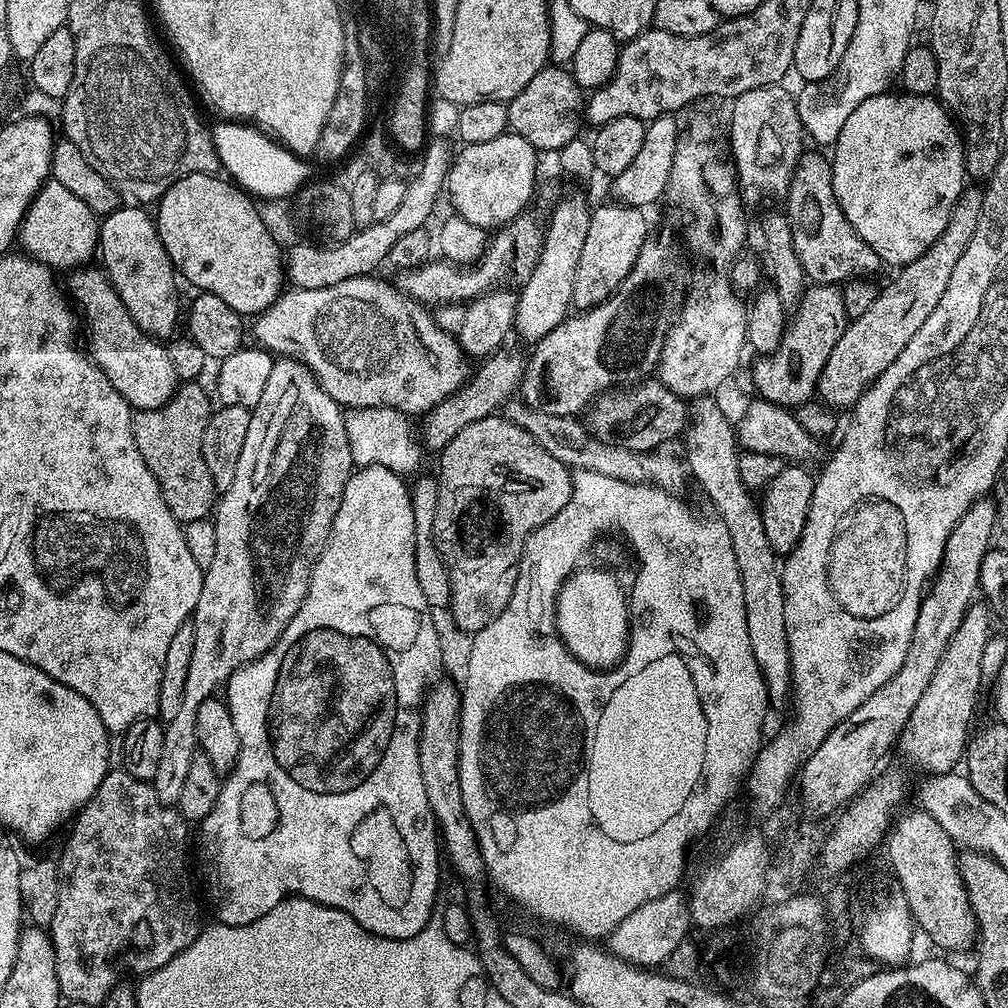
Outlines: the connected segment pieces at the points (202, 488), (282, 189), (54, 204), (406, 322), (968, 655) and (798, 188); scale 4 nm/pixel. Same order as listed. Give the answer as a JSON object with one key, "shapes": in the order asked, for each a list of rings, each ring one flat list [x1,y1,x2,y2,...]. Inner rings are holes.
{"shapes":[[[184,382,177,387,165,404,154,410,136,410,132,413,132,433,138,442,138,454,150,466,170,514,181,525,207,520,218,503,218,493,210,470,206,470,206,458,202,458,202,434,206,434,206,422,214,411,214,400,200,382]],[[232,120,219,122,210,131,221,167,249,195,262,200,290,198,305,184,310,176,309,161,253,125]],[[51,178,45,180,20,224,18,244,34,260,41,260,53,270,68,268,75,270,87,265,91,256,95,257,100,243,100,220,95,212,77,198,71,190,66,190,62,182]],[[379,275,359,276,338,286,322,290,292,288,277,298,268,309,259,313,250,332,256,335,255,343,267,348,280,358,302,360,313,372,316,380,345,409,393,408,409,414,427,414,438,402,452,396,469,383,469,357,460,347,459,339,444,332,436,324,436,317,425,305,413,300,396,287,395,283,379,280]],[[971,603,961,625,950,638,930,684,900,731,898,748,921,768,921,773,950,772,957,767,955,764,959,760,961,763,965,759,973,727,972,715,976,712,976,699,982,691,982,649,993,631,994,616,987,603]],[[801,151,786,197,786,215,792,227,793,250,797,252,805,277,812,284,833,286,843,286,857,278,875,277,875,272,882,268,882,262,878,254,874,254,874,250,862,242,854,226,846,222,838,206,838,198,834,198,831,159,823,151,813,151]]]}

